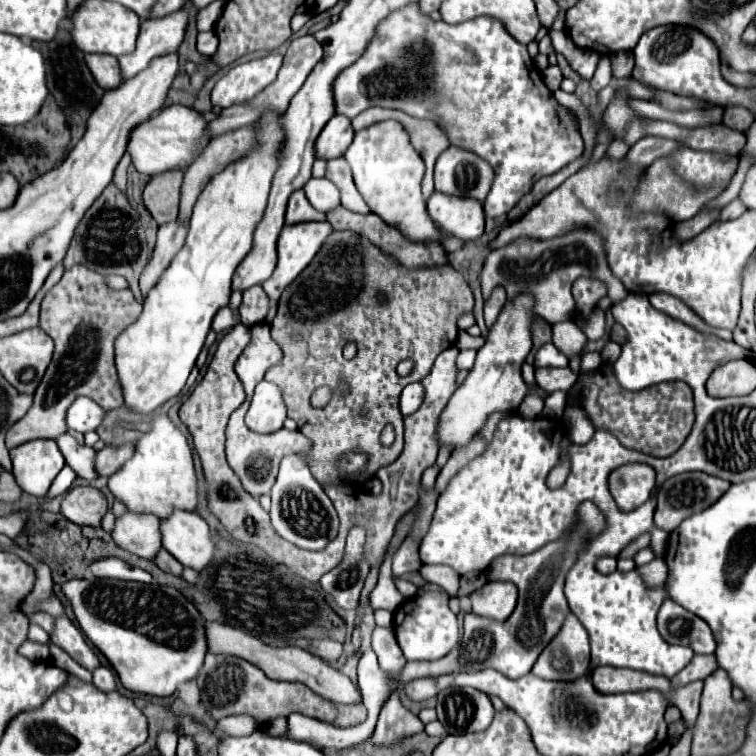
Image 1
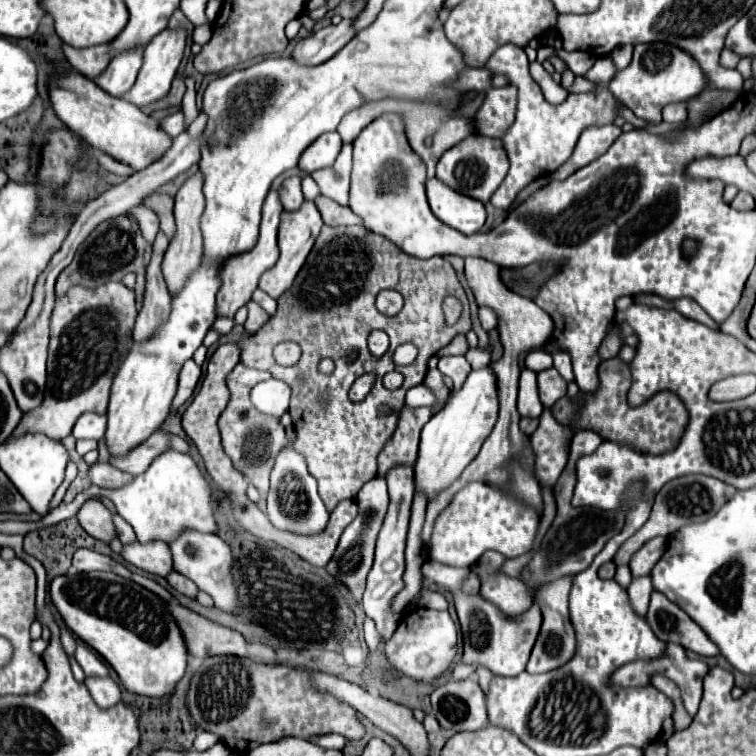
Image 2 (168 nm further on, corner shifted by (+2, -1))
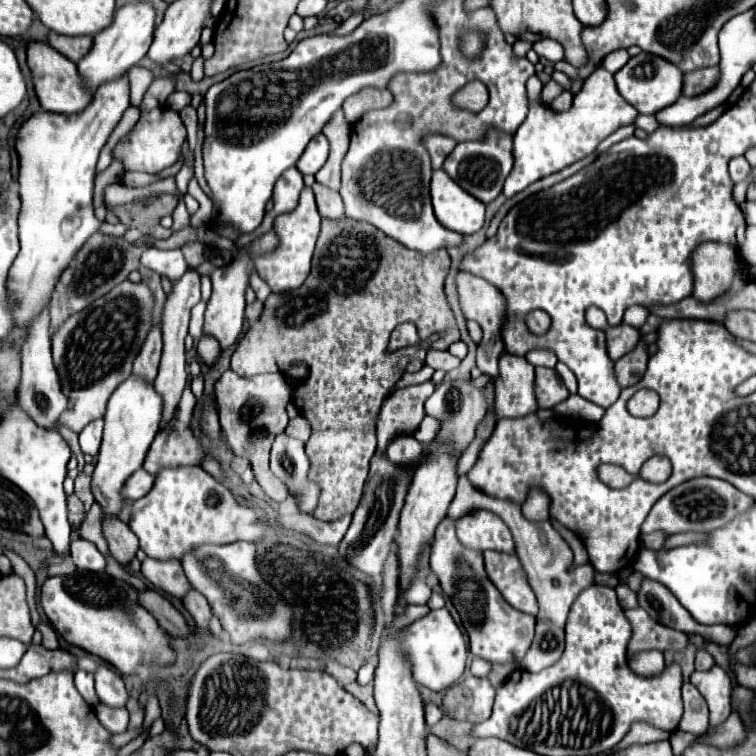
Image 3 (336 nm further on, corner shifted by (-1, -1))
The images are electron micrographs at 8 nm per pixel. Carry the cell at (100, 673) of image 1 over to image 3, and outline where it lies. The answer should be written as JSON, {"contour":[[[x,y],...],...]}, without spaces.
{"contour":[[[99,703],[99,705],[95,705],[95,715],[109,733],[123,733],[127,729],[127,723],[129,723],[127,709],[111,709],[111,707],[103,707],[103,703]]]}

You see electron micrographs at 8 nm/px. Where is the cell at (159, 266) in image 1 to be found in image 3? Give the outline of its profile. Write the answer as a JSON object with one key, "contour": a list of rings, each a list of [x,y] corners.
{"contour":[[[151,327],[149,335],[143,343],[143,351],[137,355],[137,359],[133,363],[133,373],[141,379],[147,379],[147,383],[155,381],[157,369],[159,369],[159,359],[161,359],[161,349],[163,349],[161,329]]]}

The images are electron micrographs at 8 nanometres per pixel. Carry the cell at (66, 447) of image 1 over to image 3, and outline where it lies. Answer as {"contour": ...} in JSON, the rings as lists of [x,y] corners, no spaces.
{"contour":[[[139,469],[129,477],[129,481],[123,489],[123,495],[127,499],[141,499],[143,495],[147,495],[151,491],[153,483],[155,483],[155,475],[147,473],[145,469]]]}

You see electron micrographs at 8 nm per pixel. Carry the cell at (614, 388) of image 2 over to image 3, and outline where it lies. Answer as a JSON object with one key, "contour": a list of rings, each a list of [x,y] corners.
{"contour":[[[639,339],[637,347],[633,351],[629,351],[627,355],[623,355],[617,363],[615,363],[615,373],[617,373],[617,381],[621,387],[631,387],[635,385],[647,367],[649,361],[649,353],[647,353],[647,343],[643,339]]]}

